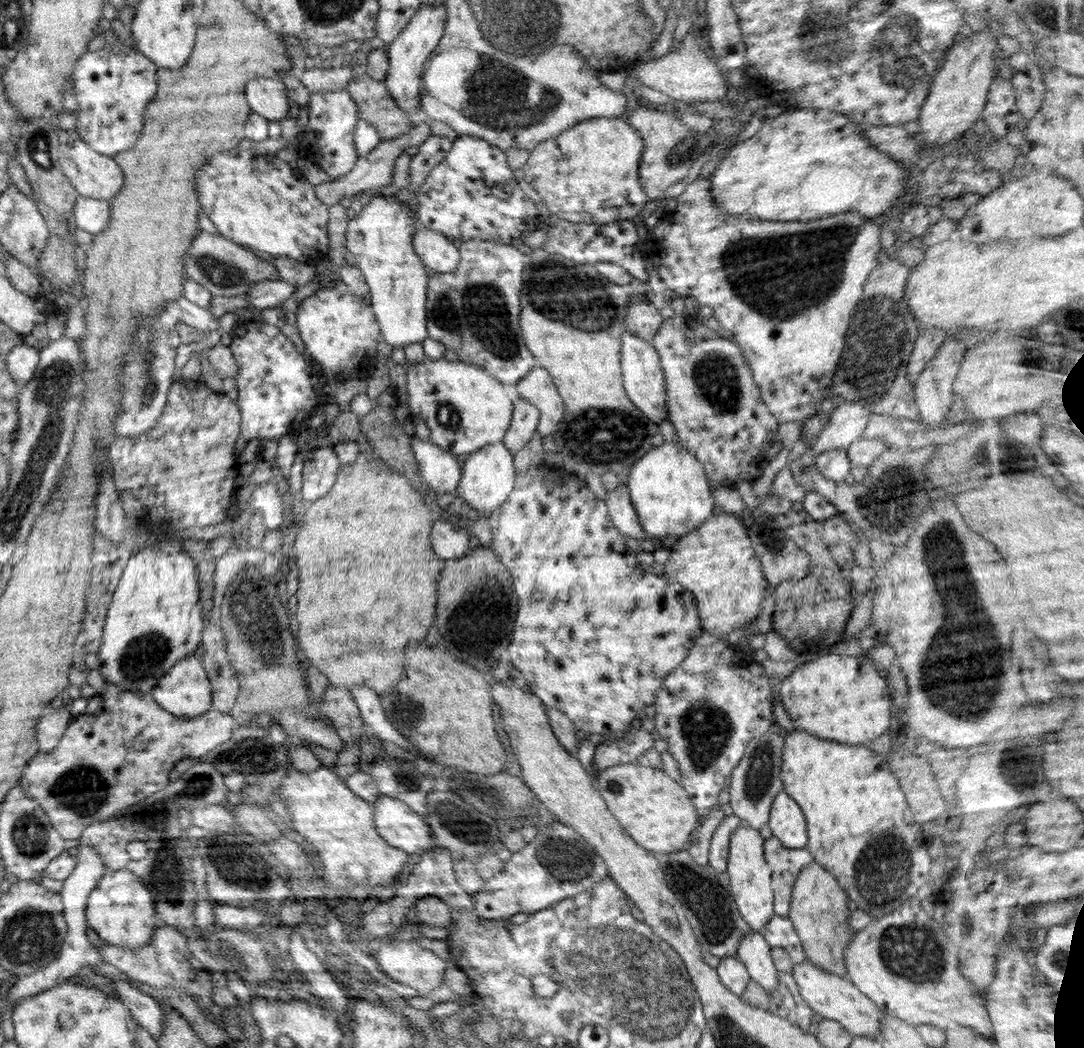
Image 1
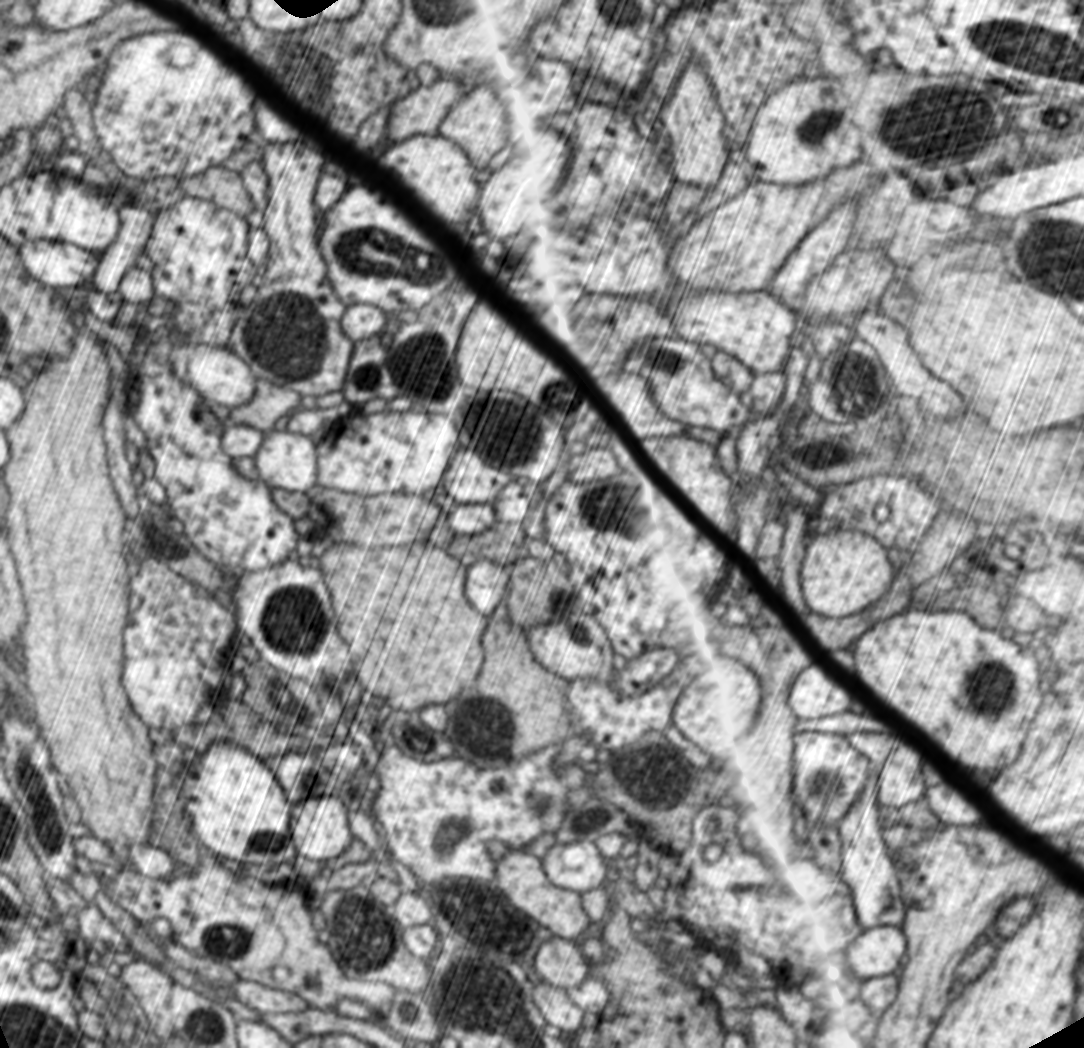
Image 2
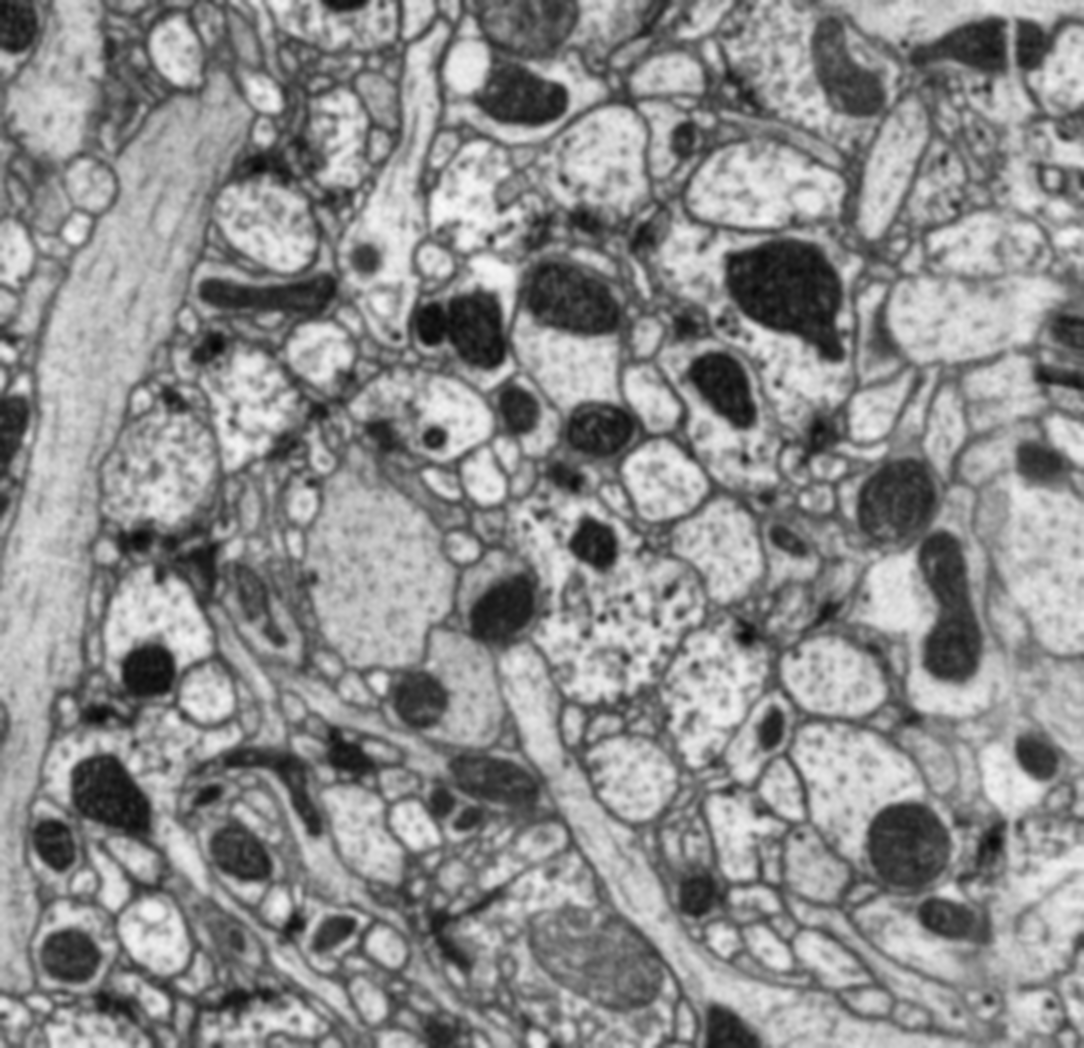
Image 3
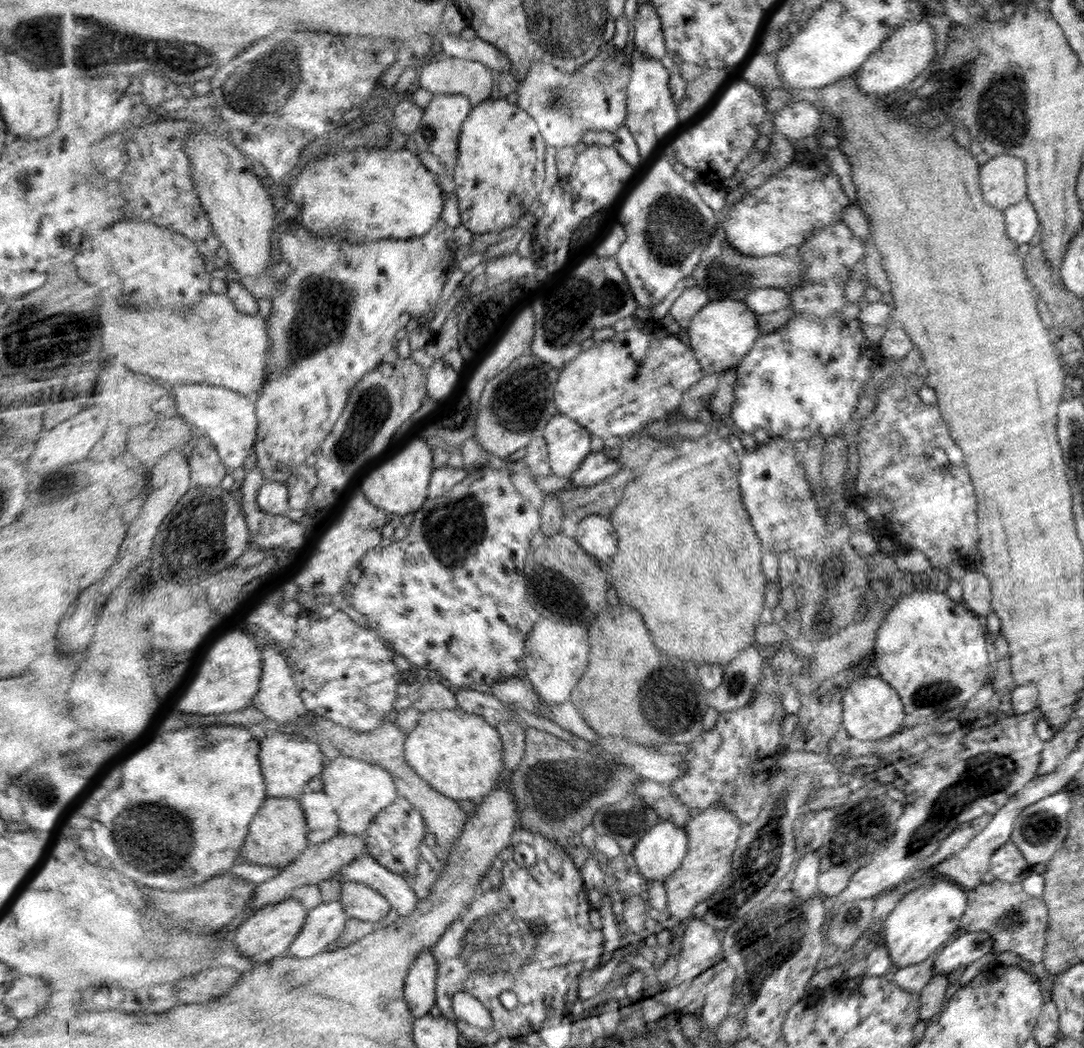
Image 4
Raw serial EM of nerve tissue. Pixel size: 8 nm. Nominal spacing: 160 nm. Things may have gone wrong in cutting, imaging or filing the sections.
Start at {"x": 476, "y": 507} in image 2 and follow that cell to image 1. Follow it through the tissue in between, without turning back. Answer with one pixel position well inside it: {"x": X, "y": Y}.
{"x": 441, "y": 471}

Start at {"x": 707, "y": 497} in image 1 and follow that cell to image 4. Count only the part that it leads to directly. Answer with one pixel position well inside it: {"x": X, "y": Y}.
{"x": 395, "y": 477}

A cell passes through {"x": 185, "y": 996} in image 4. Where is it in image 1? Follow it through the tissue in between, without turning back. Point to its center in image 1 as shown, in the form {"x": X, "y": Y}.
{"x": 835, "y": 1037}

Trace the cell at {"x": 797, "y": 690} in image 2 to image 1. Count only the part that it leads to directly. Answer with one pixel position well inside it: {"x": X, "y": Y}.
{"x": 752, "y": 885}

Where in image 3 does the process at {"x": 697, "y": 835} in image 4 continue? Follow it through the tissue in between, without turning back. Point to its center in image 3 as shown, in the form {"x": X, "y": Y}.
{"x": 358, "y": 818}

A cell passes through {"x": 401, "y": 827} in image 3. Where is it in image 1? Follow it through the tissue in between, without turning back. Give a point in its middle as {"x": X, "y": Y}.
{"x": 401, "y": 826}

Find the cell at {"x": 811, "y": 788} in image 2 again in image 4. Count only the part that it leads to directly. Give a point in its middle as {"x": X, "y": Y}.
{"x": 392, "y": 839}

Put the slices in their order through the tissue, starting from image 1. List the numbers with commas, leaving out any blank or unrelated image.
1, 3, 4, 2

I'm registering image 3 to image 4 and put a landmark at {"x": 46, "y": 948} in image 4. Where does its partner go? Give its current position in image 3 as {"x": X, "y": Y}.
{"x": 1029, "y": 961}

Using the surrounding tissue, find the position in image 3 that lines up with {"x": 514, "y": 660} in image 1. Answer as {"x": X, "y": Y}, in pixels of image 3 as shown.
{"x": 537, "y": 644}

